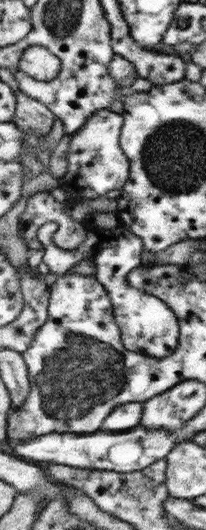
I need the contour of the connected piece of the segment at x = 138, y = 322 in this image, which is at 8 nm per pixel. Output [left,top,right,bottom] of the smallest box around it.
[36,221,180,359]

